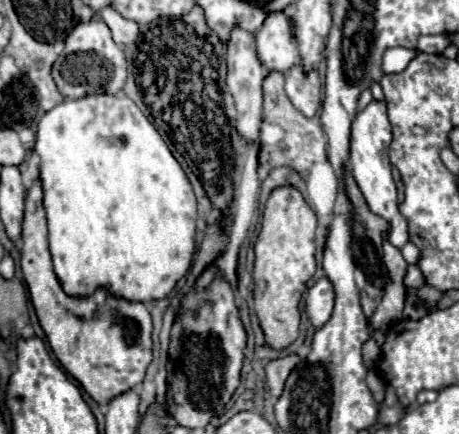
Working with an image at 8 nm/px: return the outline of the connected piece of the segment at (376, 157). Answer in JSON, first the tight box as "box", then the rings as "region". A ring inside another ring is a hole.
{"box":[350,101,408,245],"region":[[[372,101],[364,111],[358,113],[358,117],[352,123],[352,139],[350,139],[350,163],[352,175],[366,197],[366,203],[372,213],[384,217],[392,225],[390,243],[392,245],[404,245],[408,241],[408,223],[398,211],[398,197],[396,197],[396,185],[392,179],[392,165],[388,159],[388,147],[392,141],[392,127],[386,115],[386,103]]]}

